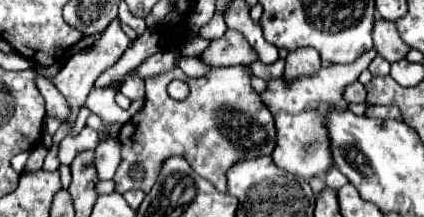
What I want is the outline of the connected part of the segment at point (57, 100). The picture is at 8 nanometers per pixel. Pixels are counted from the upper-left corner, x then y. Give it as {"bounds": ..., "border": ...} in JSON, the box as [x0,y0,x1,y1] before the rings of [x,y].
{"bounds":[36,77,70,123],"border":[[[36,77],[36,85],[40,89],[40,93],[46,99],[46,115],[58,119],[60,123],[66,121],[66,115],[70,115],[70,103],[66,103],[62,99],[62,93],[54,87],[54,83],[46,77]]]}

